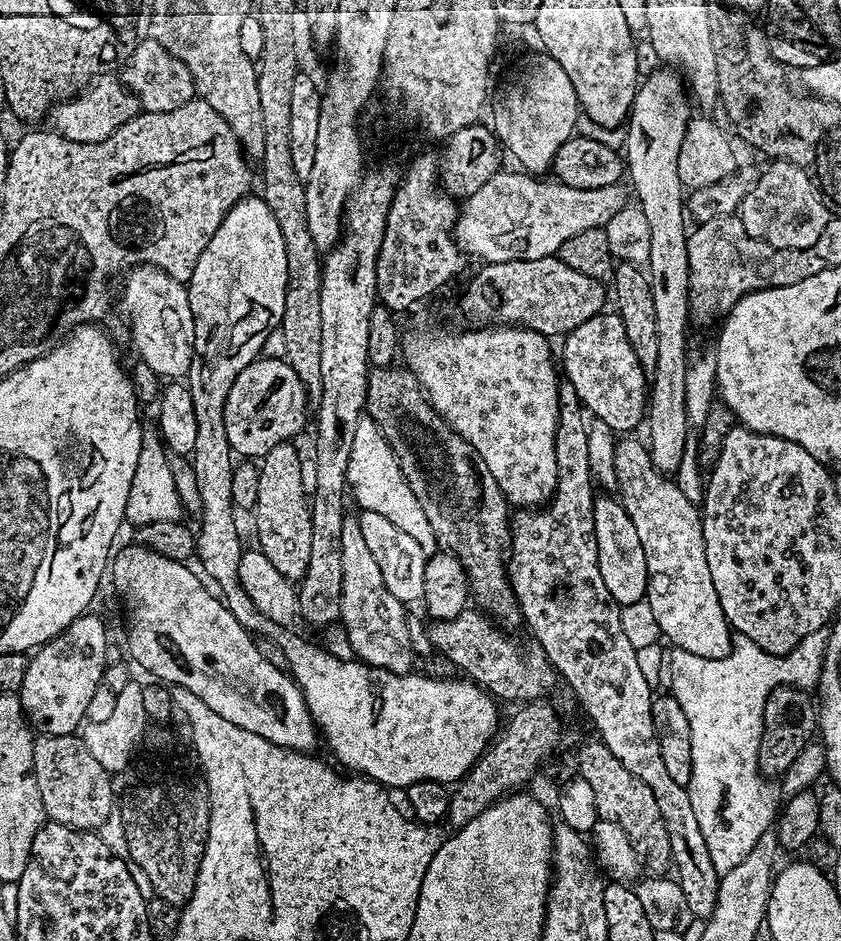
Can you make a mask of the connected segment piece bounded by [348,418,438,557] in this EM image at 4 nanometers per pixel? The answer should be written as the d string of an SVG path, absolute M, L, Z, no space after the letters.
M361 418L358 430L354 430L354 446L350 450L350 466L348 467L348 486L350 496L357 500L363 511L382 514L389 522L394 522L402 534L410 534L418 546L422 546L425 557L432 556L438 551L434 538L434 530L426 518L426 510L418 506L418 498L414 498L414 490L402 478L402 470L394 458L394 450L382 438L375 422L369 418Z

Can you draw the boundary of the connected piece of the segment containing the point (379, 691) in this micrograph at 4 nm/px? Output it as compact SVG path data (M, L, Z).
M247 196L240 200L228 212L222 226L207 244L206 250L199 256L198 262L187 281L188 301L192 321L195 326L195 338L190 370L186 377L186 387L194 403L194 418L197 419L197 441L190 457L196 476L196 484L201 500L200 532L196 536L196 558L203 570L220 586L219 593L238 624L259 639L266 639L280 649L288 659L287 671L290 673L300 692L304 696L304 705L308 708L319 735L328 743L328 748L349 768L352 774L375 780L385 789L408 788L414 782L429 780L439 784L455 785L464 779L475 766L477 760L489 749L497 735L497 701L478 684L467 679L435 680L434 677L405 674L396 676L381 668L372 668L355 658L339 660L331 656L324 648L304 640L294 632L293 627L271 621L262 614L250 596L242 589L238 578L238 566L244 553L240 542L238 526L234 518L236 507L233 502L234 453L226 438L225 404L238 374L255 361L270 334L277 331L285 314L286 248L282 239L282 230L275 221L274 214L266 206L263 197Z

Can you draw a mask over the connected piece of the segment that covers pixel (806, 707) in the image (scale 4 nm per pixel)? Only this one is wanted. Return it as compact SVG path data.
M782 685L771 690L766 698L764 729L761 745L758 746L757 766L760 775L764 778L783 777L790 762L802 754L807 744L813 743L817 732L817 705L805 689Z

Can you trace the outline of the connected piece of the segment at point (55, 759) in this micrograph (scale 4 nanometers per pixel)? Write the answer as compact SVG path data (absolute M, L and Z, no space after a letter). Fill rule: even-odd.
M37 735L32 742L34 762L32 773L42 794L44 815L51 823L77 828L83 832L96 832L110 818L117 807L118 796L112 793L113 777L86 750L86 742L79 735Z

